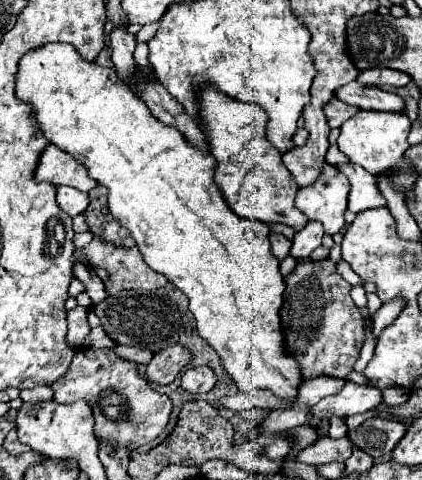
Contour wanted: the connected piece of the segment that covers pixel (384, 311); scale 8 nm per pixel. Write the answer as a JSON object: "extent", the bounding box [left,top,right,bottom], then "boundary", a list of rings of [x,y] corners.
{"extent":[371,298,405,338],"boundary":[[[395,298],[395,300],[383,304],[383,306],[373,314],[373,318],[371,318],[371,334],[373,334],[375,338],[379,338],[379,334],[399,316],[399,312],[401,312],[403,306],[405,306],[405,302],[403,302],[401,298]]]}

